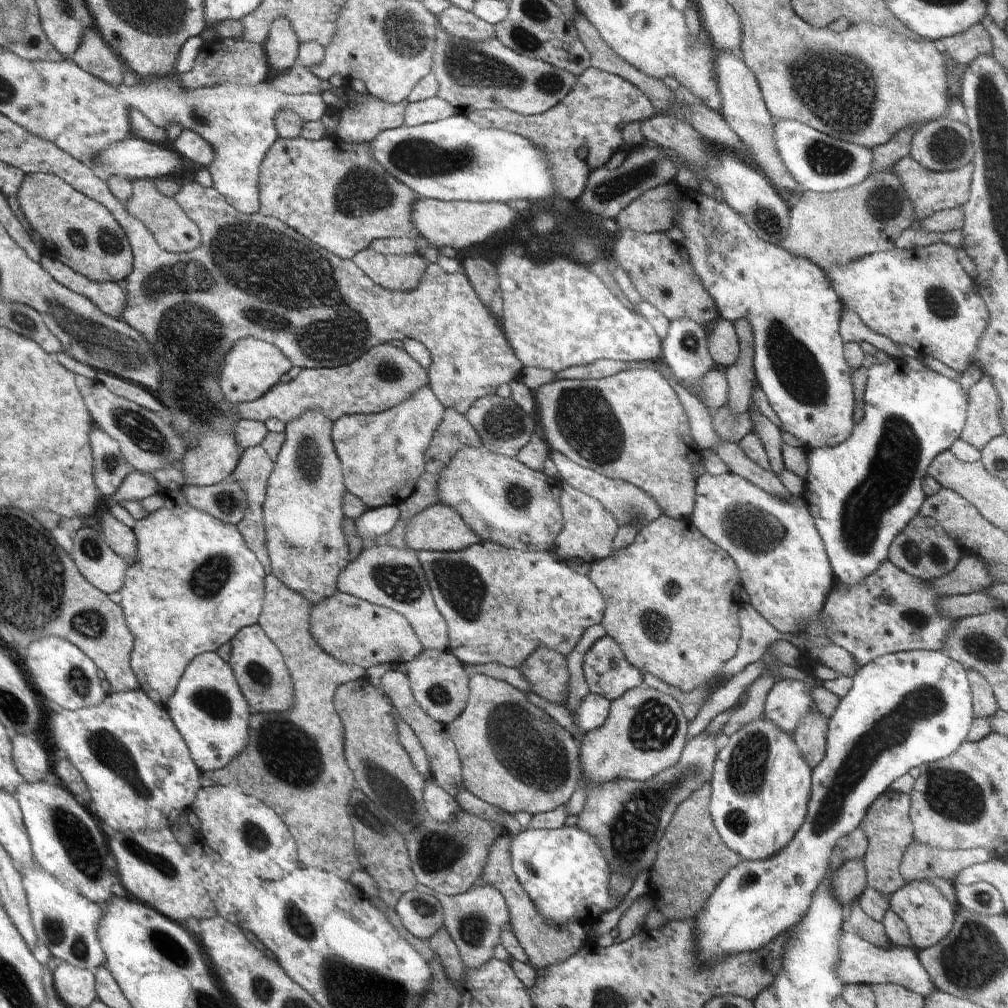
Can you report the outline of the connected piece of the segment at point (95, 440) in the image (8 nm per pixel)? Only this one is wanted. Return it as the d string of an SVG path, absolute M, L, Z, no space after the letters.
M96 426L90 433L90 446L93 454L93 477L100 494L104 497L114 496L122 481L132 471L119 447L119 442Z

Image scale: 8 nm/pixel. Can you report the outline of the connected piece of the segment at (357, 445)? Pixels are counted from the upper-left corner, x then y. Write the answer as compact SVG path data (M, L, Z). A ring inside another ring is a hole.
M426 385L419 388L409 399L381 413L356 413L342 415L333 422L331 437L336 454L343 468L346 490L352 493L368 509L397 505L405 501L415 489L418 477L425 471L425 452L441 423L444 406Z

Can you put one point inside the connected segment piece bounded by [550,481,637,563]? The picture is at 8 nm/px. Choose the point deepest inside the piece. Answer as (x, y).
(589, 530)

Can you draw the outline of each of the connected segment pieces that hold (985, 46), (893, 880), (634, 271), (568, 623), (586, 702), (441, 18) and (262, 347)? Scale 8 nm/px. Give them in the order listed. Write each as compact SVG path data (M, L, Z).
M977 24L962 34L944 37L941 40L946 52L952 55L952 60L964 67L978 57L993 57L992 39L982 24Z
M888 788L870 805L866 816L859 824L868 841L868 848L862 860L867 886L875 888L889 898L907 883L901 875L899 866L905 850L913 841L914 829L909 815L910 807L911 798L906 793L899 793Z
M619 228L618 236L611 261L613 265L620 265L628 272L642 299L655 306L670 321L688 317L710 327L720 318L714 299L706 292L700 277L694 272L689 254L682 244L672 241L663 232L647 234Z
M484 542L473 544L461 551L429 551L421 550L415 552L418 562L422 565L424 576L427 578L435 605L439 613L443 616L447 624L447 633L450 639L450 651L464 665L479 665L484 663L498 663L507 667L516 667L525 661L526 657L537 648L548 647L557 653L567 657L578 644L582 633L591 626L600 625L605 611L605 600L599 588L584 575L572 570L568 565L555 561L548 552L534 551L524 552L520 549L509 549L493 542Z
M590 693L573 711L577 726L583 733L602 726L608 718L611 701L596 693Z
M450 5L437 17L438 28L459 39L482 42L495 38L495 26L478 18L472 11Z
M254 337L237 340L225 354L223 362L219 385L223 395L234 404L252 402L260 398L280 382L282 374L286 374L293 367L291 360L288 360L276 346Z

